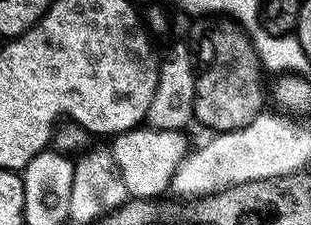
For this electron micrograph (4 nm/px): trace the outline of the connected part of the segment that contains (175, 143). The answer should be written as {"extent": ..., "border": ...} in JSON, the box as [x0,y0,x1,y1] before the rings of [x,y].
{"extent":[111,126,191,200],"border":[[[148,126],[132,128],[130,132],[121,132],[112,137],[111,151],[119,166],[123,186],[130,197],[138,200],[161,198],[170,191],[170,180],[176,168],[191,151],[191,144],[184,131],[172,132]]]}

